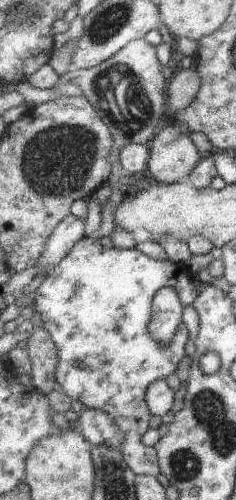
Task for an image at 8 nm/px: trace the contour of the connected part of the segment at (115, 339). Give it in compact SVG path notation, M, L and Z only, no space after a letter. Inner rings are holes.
M93 235L85 237L79 244L77 244L73 249L73 252L71 252L71 254L69 254L69 256L67 256L67 258L65 258L65 260L53 270L52 274L46 277L42 285L31 294L31 304L40 312L43 326L45 326L51 333L53 340L55 340L57 346L59 346L59 352L61 352L61 358L59 358L59 372L57 372L59 387L63 388L72 399L80 400L89 409L103 410L103 412L107 412L107 414L117 422L119 428L121 428L121 432L125 432L123 454L125 454L129 466L138 475L151 475L157 477L161 476L162 473L160 455L158 454L157 447L149 447L143 442L145 434L147 434L149 428L151 428L149 422L151 422L151 418L154 417L151 408L149 408L149 404L147 404L149 387L153 386L155 382L159 382L159 380L167 380L168 376L176 374L175 372L177 372L177 368L179 368L181 361L187 358L187 350L185 350L185 346L187 346L187 342L191 340L189 338L189 326L187 326L184 321L179 325L173 340L171 340L169 344L161 344L160 340L157 341L157 338L149 333L148 326L153 322L155 296L157 296L161 290L165 290L165 288L173 288L173 290L176 290L178 293L184 306L190 304L193 305L197 302L199 296L201 296L201 290L207 288L207 286L211 286L211 284L204 284L198 279L198 277L194 276L187 263L177 263L173 262L173 260L165 260L165 262L161 262L149 255L143 254L143 252L137 248L120 249L115 246L113 248L105 248L105 246L101 244L100 238Z

